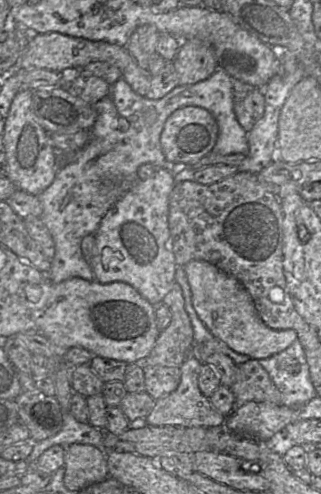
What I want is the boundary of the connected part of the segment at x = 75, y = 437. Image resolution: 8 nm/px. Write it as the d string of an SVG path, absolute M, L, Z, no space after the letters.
M70 411L64 412L62 419L62 429L56 435L41 441L32 442L33 450L27 459L29 463L36 462L43 452L54 445L67 447L71 444L87 444L104 449L105 430L98 429L89 423L77 421Z

